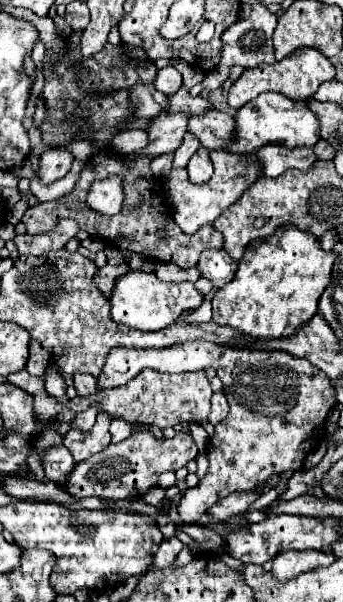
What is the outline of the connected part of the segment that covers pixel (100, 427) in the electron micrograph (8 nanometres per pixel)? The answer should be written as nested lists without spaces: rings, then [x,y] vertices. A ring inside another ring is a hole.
[[[101,412],[97,415],[92,429],[86,434],[79,432],[79,430],[69,430],[65,434],[65,446],[73,454],[75,462],[83,462],[89,456],[93,456],[93,454],[97,454],[97,452],[101,452],[103,448],[109,446],[111,443],[110,422],[108,415]]]

